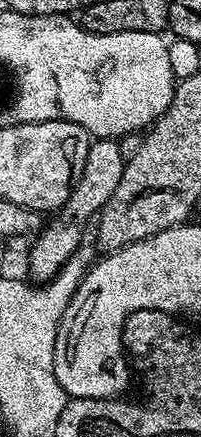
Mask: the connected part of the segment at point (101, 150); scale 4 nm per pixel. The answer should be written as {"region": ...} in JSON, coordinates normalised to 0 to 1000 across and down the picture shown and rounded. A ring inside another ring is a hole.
{"region":[[[488,318],[443,325],[428,378],[408,387],[398,407],[358,428],[348,451],[318,462],[318,471],[274,485],[269,497],[244,499],[259,503],[244,510],[234,503],[154,549],[164,556],[139,574],[139,620],[184,650],[234,648],[244,638],[264,638],[289,616],[308,616],[308,606],[348,588],[348,579],[368,579],[378,563],[423,545],[418,517],[458,499],[473,503],[562,458],[627,371],[627,355],[597,348],[597,334],[602,330],[567,318]]]}

